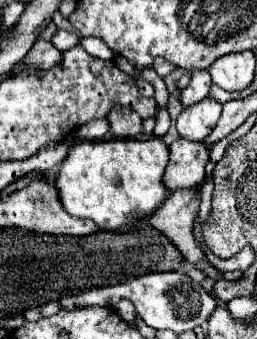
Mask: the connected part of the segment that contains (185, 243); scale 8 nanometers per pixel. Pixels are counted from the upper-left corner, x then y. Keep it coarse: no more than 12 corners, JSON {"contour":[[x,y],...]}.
{"contour":[[200,188],[168,194],[150,218],[192,264],[206,258],[194,242]]}

